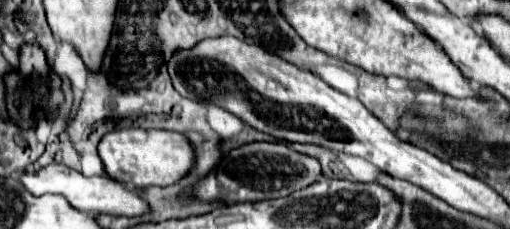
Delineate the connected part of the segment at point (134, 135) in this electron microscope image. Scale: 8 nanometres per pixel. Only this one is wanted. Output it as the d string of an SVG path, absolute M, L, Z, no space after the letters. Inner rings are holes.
M122 129L108 133L98 145L100 159L108 177L128 185L128 189L144 191L150 185L168 187L178 183L194 167L194 145L180 133L164 129Z

